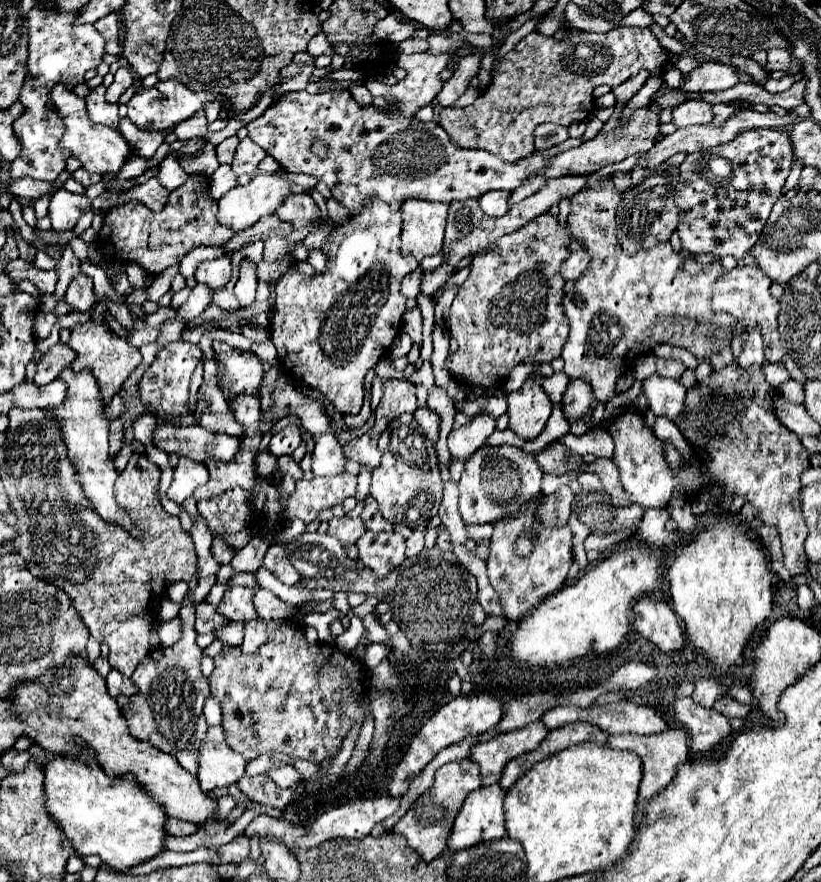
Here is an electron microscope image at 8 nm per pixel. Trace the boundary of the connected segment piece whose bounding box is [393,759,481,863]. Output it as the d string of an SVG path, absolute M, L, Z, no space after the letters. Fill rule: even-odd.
M461 759L461 763L443 765L435 773L435 781L433 781L431 789L425 791L411 805L411 809L397 821L393 831L407 839L407 845L419 853L421 861L425 861L425 863L433 861L435 857L439 857L445 851L445 839L447 839L449 827L453 827L453 819L455 819L463 799L467 797L467 793L471 793L477 787L481 787L477 763L473 763L469 759Z

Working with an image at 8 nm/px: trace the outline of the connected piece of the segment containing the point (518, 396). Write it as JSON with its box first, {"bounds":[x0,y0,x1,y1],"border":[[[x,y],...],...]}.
{"bounds":[507,377,553,439],"border":[[[531,377],[517,391],[507,393],[509,429],[523,439],[533,439],[543,431],[551,409],[553,401],[547,391]]]}

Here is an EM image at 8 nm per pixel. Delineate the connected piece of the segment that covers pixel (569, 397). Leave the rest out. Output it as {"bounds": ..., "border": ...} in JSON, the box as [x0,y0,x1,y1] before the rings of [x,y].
{"bounds":[562,379,593,423],"border":[[[571,379],[563,391],[562,410],[570,423],[581,418],[593,403],[593,389],[587,379]]]}

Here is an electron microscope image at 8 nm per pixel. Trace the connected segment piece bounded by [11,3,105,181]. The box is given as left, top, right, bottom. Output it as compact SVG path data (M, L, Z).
M37 3L29 11L29 77L21 93L25 113L13 123L13 131L21 143L21 153L17 161L11 163L13 179L29 175L33 179L53 181L65 169L65 159L71 155L67 149L59 147L59 139L63 133L61 117L57 117L57 111L53 109L47 93L57 81L65 81L69 89L75 83L83 83L83 73L87 69L95 69L105 55L103 35L89 23L75 23L77 17L79 11L61 11L45 3Z

